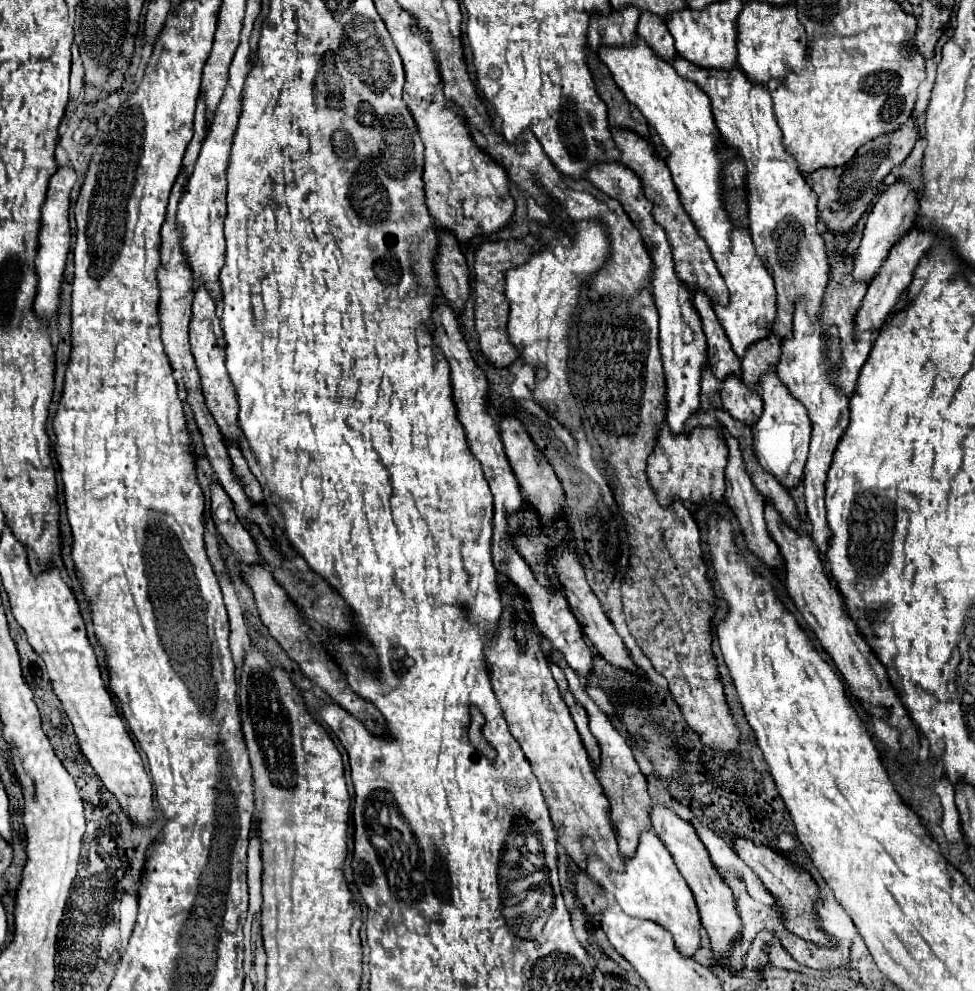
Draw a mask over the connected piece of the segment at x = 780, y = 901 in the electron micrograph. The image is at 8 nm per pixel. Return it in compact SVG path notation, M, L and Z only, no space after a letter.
M733 838L735 840L735 850L739 854L739 858L761 878L761 882L767 886L767 890L777 898L777 908L781 912L781 918L785 922L785 926L795 932L797 936L803 936L805 940L813 942L813 944L821 944L827 946L829 944L829 936L815 924L815 910L813 910L813 902L817 898L817 886L811 878L811 874L799 866L795 866L793 862L789 862L785 856L773 852L767 846L757 846L747 838Z

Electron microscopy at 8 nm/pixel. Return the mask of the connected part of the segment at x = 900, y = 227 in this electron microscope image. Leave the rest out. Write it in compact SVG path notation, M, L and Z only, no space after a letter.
M895 182L881 194L881 198L877 200L877 204L873 206L873 210L867 218L863 238L861 238L861 244L855 254L855 262L853 262L853 270L851 270L851 278L855 282L869 284L873 280L873 276L879 272L881 264L887 260L887 254L891 252L895 242L899 242L905 236L905 232L909 232L909 228L913 226L917 206L919 206L917 194L905 182Z

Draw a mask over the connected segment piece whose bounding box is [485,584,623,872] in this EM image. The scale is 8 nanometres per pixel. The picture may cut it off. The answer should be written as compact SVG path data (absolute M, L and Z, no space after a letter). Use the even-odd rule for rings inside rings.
M501 584L501 598L505 604L503 610L503 630L489 644L487 664L491 670L491 684L503 708L503 714L509 722L511 734L519 740L527 760L535 776L541 782L541 790L545 802L551 812L553 824L563 824L563 832L559 834L559 844L563 844L565 852L575 860L581 872L585 872L587 852L581 848L581 838L587 834L595 840L595 848L591 856L601 858L609 864L609 868L623 872L623 858L619 854L615 832L609 820L609 804L603 796L603 788L593 772L593 766L587 760L587 750L583 748L581 736L575 728L571 712L563 702L557 682L551 676L549 662L539 648L539 636L535 630L527 634L527 650L521 654L519 644L513 632L513 608L509 604L509 596Z

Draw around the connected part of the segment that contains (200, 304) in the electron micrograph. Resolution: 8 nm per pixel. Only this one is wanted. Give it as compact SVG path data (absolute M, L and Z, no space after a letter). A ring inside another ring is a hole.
M199 284L195 290L193 316L191 316L191 324L189 324L189 340L191 340L191 352L195 356L197 370L201 374L207 408L213 414L223 436L231 442L239 442L239 430L235 426L239 406L237 406L235 388L225 370L225 340L223 340L223 332L221 332L221 324L219 324L219 316L217 316L217 304L215 304L213 294L207 292L207 288L203 288L203 284Z

